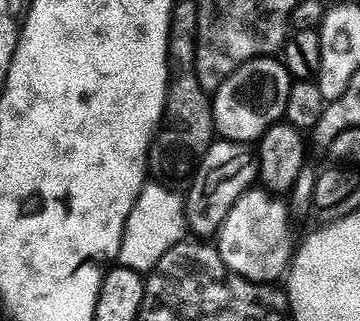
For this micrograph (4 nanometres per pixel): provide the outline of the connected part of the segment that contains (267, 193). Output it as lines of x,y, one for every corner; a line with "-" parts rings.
268,189
256,190
243,191
238,201
234,201
230,213
226,213
226,221
222,221
215,236
214,246
220,252
222,261
234,273
246,277
252,283
272,285
277,282
279,275
281,278
287,272
292,262
294,216
289,211
289,204
279,194

